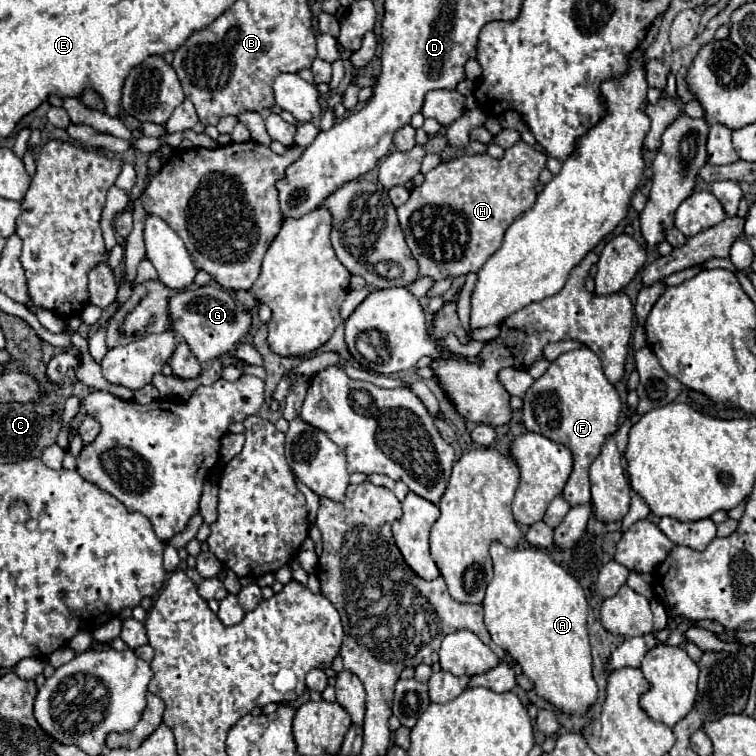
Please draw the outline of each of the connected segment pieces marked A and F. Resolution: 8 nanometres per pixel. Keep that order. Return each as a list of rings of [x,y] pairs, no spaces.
[[[500,542],[490,544],[490,556],[494,562],[494,576],[484,596],[484,624],[494,640],[502,646],[522,668],[522,672],[534,682],[534,690],[568,714],[584,714],[598,696],[598,686],[592,678],[592,656],[588,644],[588,602],[582,586],[560,564],[556,564],[540,548],[516,548],[510,550]]]
[[[584,346],[560,354],[554,362],[550,362],[548,370],[534,380],[522,400],[522,422],[526,430],[560,442],[574,454],[574,470],[564,486],[562,496],[568,498],[570,506],[590,502],[588,468],[600,452],[604,440],[616,432],[618,414],[622,408],[616,388],[604,376],[600,358]]]

